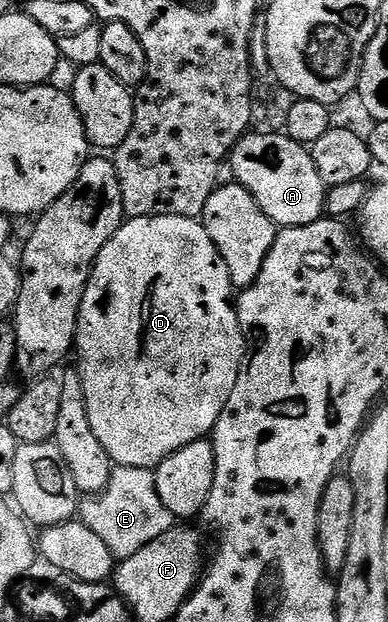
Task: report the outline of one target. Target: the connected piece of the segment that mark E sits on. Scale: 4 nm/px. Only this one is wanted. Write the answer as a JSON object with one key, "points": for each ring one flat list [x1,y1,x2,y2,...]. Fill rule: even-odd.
{"points":[[122,465,114,468,103,492,86,496,80,502,79,519,91,531,95,531,103,543,107,543,118,562,143,551,147,543,155,543,159,535,175,525,171,511,167,511,167,507,163,507,163,499,159,499,154,470]]}

